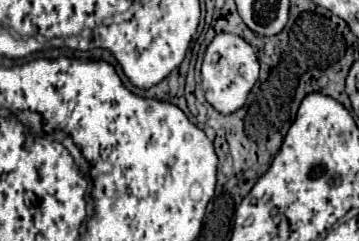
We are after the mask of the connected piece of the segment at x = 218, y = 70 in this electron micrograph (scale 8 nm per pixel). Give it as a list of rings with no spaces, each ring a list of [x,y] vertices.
[[[216,33],[202,59],[202,91],[206,101],[220,113],[232,113],[244,105],[248,91],[258,79],[258,59],[248,41],[232,33]]]

